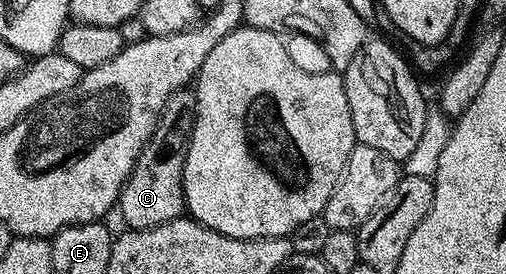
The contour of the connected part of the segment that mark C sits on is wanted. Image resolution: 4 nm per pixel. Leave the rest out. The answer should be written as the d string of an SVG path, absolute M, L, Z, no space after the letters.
M190 87L181 88L167 100L162 113L149 138L143 147L143 152L137 158L131 177L123 184L123 193L119 196L117 212L123 215L123 220L128 229L152 228L158 224L168 224L170 220L180 219L184 215L183 202L183 167L187 157L187 143L191 141L191 128L195 124L195 94Z

